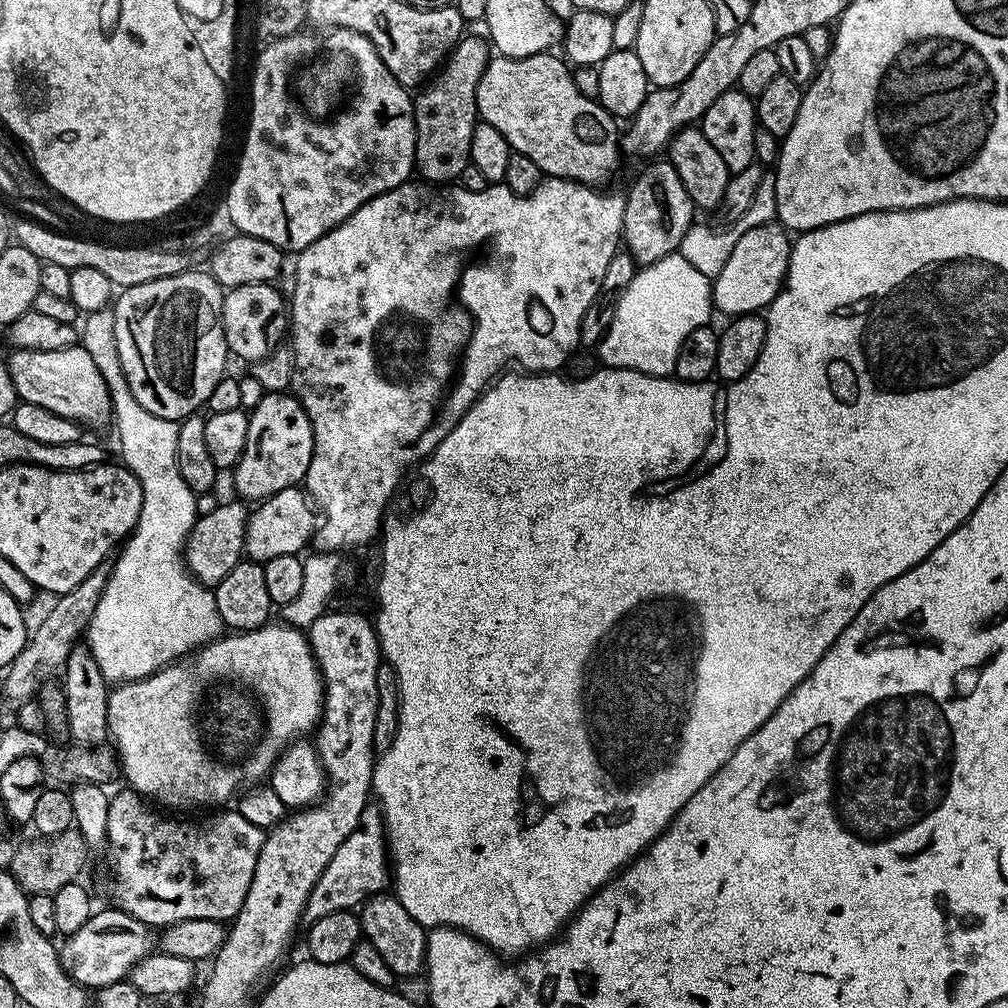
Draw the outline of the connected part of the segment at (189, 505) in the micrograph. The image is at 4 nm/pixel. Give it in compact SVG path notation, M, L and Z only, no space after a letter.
M111 307L94 310L83 317L82 327L78 332L79 347L94 358L94 366L102 374L112 399L112 415L116 432L120 435L120 452L124 455L123 467L132 471L134 478L140 480L142 486L142 514L136 523L132 535L123 541L116 565L111 565L106 590L102 590L102 598L98 598L98 608L90 618L86 629L86 647L92 660L102 670L109 685L129 684L132 680L144 680L169 664L195 653L201 646L225 635L226 626L222 622L222 614L218 614L216 593L206 590L188 571L184 562L184 544L188 540L190 530L196 524L197 493L182 482L182 474L178 470L178 430L179 423L175 420L158 418L146 410L134 398L130 386L122 370L122 358L118 358L118 342L114 334L115 311Z

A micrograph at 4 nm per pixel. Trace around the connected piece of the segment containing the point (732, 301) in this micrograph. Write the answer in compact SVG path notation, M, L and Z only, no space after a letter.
M772 224L754 228L734 245L730 258L722 272L711 281L710 300L720 312L725 312L725 317L751 316L767 309L772 299L779 294L782 281L788 275L789 249L784 248L784 240L780 232Z

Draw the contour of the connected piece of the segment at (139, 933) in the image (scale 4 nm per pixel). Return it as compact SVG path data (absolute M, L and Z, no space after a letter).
M109 906L109 908L102 909L101 912L100 909L93 911L91 918L86 922L86 926L74 930L74 934L67 937L63 943L64 945L61 943L58 948L62 970L66 970L68 977L80 987L99 990L114 982L127 980L131 977L132 968L138 966L138 962L142 962L154 951L154 932L149 925L138 922L138 918L126 914L121 908Z

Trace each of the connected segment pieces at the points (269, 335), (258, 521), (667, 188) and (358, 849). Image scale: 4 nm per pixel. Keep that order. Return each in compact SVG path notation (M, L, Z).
M275 283L238 286L225 291L222 302L222 330L228 343L228 351L233 357L247 362L264 360L281 347L290 326L290 308L286 296L276 289Z
M303 487L278 490L278 494L251 509L244 531L244 550L247 559L263 562L270 558L282 558L282 554L295 556L303 553L303 548L313 543L317 527L317 513Z
M656 158L640 172L640 177L626 192L624 202L623 247L636 260L637 265L653 264L662 258L673 255L684 240L688 227L692 224L694 205L678 178L678 170L667 159Z
M369 806L362 810L360 825L334 850L334 858L326 862L326 870L314 882L314 890L310 890L310 898L304 907L302 917L305 925L318 922L318 918L326 918L326 914L335 912L351 912L359 909L369 896L385 891L390 884L390 853L384 827L384 816L379 807Z

